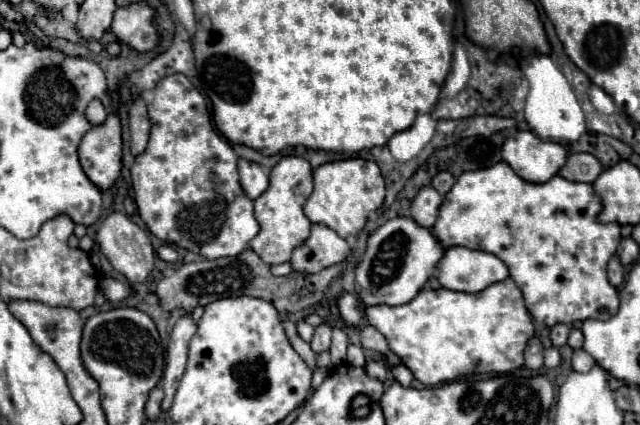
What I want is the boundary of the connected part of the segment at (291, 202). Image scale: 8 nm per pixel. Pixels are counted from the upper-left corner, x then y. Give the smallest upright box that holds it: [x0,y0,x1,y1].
[251,155,313,265]

